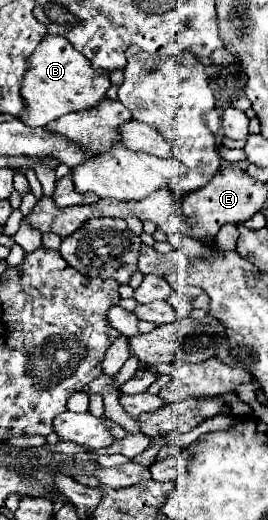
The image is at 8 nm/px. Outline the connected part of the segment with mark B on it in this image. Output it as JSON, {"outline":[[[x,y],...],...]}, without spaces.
{"outline":[[[46,36],[28,58],[28,70],[24,76],[22,94],[28,110],[18,118],[28,126],[46,126],[48,122],[76,110],[92,108],[100,102],[110,88],[110,72],[94,68],[88,58],[78,52],[62,36]]]}

